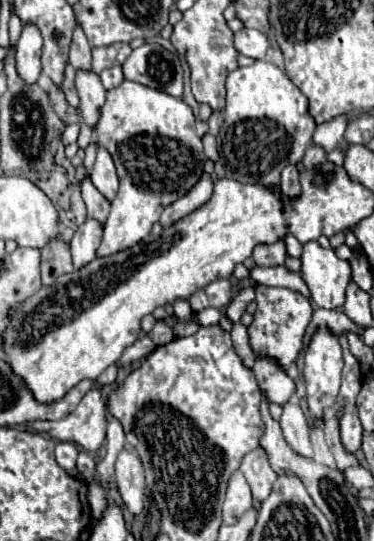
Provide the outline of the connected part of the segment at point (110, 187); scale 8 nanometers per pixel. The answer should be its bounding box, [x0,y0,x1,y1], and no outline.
[89,147,119,201]

